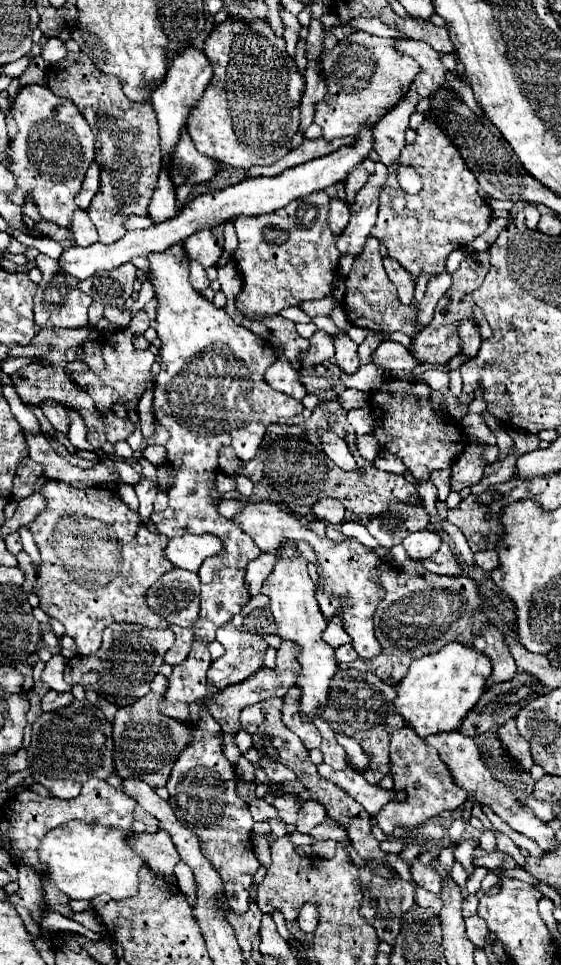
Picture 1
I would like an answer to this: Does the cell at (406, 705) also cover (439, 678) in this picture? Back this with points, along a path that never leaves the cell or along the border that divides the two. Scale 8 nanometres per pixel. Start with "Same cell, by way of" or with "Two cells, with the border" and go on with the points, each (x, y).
Same cell, by way of (417, 687)

